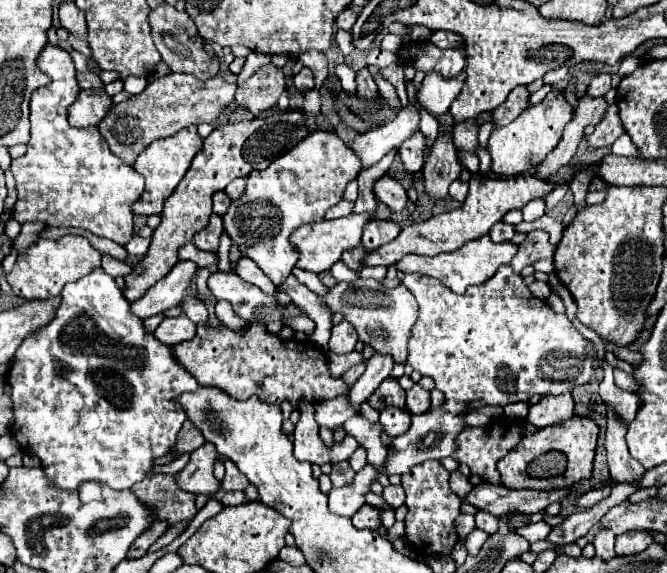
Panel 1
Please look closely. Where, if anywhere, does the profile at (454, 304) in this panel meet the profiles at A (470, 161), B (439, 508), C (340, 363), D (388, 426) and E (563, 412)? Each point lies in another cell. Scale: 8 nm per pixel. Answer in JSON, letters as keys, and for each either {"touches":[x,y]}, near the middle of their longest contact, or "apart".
{"A":"apart","B":{"touches":[418,463]},"C":"apart","D":{"touches":[406,429]},"E":{"touches":[557,394]}}

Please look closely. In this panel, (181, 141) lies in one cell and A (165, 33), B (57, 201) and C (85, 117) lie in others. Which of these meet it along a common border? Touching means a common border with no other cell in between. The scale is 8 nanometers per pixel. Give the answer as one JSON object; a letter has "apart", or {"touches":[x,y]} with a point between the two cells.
{"A":"apart","B":{"touches":[142,191]},"C":"apart"}

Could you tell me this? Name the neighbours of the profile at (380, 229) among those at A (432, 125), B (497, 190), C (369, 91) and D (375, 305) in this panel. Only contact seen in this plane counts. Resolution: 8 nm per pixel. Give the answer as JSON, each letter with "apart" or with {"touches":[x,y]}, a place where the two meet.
{"A":"apart","B":{"touches":[387,242]},"C":"apart","D":"apart"}

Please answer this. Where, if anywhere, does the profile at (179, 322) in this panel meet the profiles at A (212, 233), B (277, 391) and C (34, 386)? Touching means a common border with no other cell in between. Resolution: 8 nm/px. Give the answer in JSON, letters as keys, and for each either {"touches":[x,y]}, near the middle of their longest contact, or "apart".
{"A":"apart","B":{"touches":[190,339]},"C":{"touches":[160,341]}}

